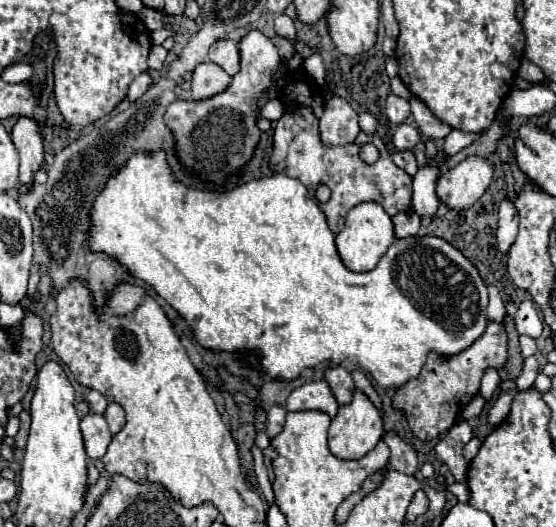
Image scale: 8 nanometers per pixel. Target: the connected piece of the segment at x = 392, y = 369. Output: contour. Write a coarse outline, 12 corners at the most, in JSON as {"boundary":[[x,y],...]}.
{"boundary":[[136,152],[88,248],[210,352],[382,388],[486,330],[436,236],[350,272],[286,174],[228,192]]}

